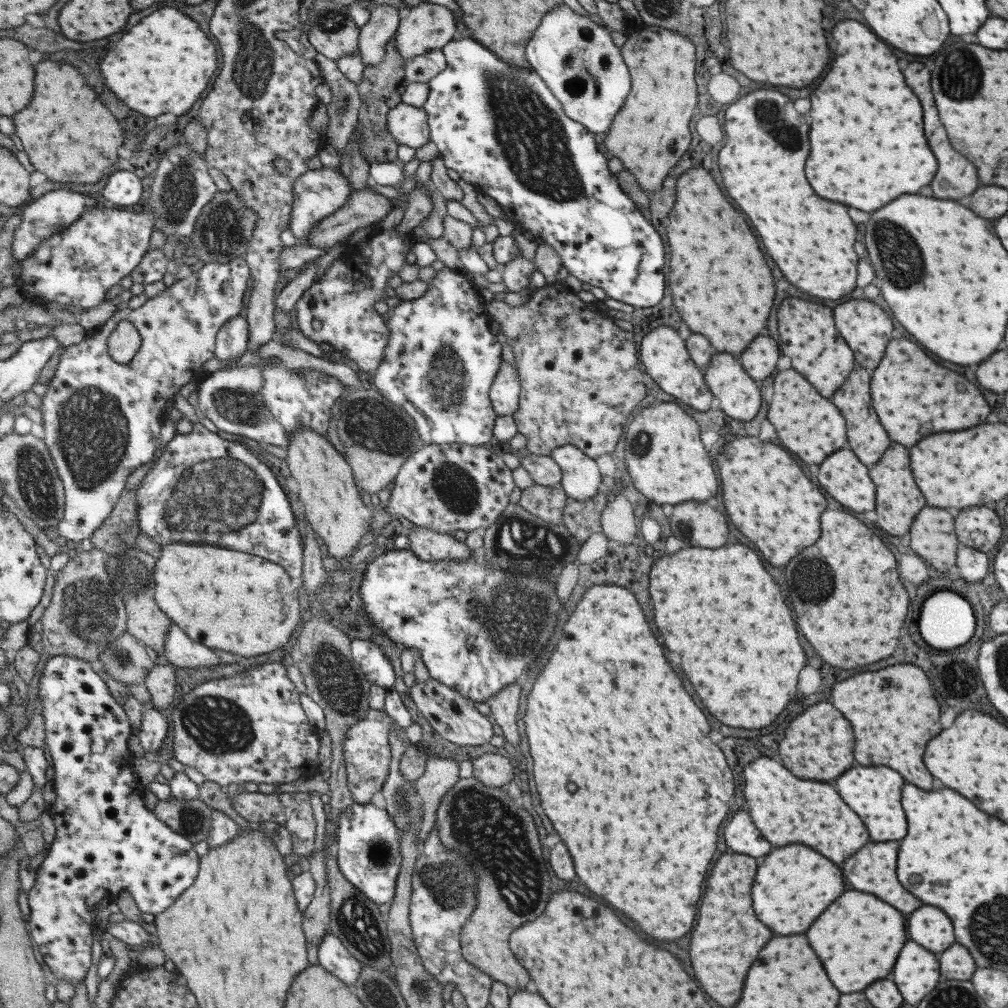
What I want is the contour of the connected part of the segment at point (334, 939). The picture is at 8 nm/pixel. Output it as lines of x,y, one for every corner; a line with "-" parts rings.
331,932
327,933
320,944
318,955
319,962
347,984
354,985
359,980
363,971
362,964
352,952
349,952
341,937

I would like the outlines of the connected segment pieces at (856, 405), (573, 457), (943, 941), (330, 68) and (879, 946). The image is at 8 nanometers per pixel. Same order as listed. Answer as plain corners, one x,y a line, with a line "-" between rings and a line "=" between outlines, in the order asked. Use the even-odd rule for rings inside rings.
853,368
849,378
845,380
845,384
841,384
841,388
837,388
837,392
831,396
831,402
835,404
835,408
843,414
845,418
845,428
847,428
847,444
849,448
855,452
855,456
859,458
861,464
875,464
881,454
885,452
885,448
889,446
889,438
885,434
885,430
881,428
881,424
877,424
875,412
871,410
871,400
869,400
869,376
871,370
865,368
=
563,445
548,454
560,468
559,485
575,501
584,501
597,494
601,476
595,461
573,445
=
921,906
907,918
907,936
929,952
943,952
953,944
953,930
949,918
929,906
=
317,52
313,60
325,76
326,86
332,90
334,101
327,106
329,120
325,135
329,136
329,145
340,157
358,124
362,105
359,87
341,72
336,60
327,58
321,52
=
849,890
843,892
805,932
831,984
841,992
863,990
869,982
885,978
905,942
903,916
875,896

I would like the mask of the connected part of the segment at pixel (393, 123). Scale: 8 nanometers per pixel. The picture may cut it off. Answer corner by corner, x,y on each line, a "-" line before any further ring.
402,102
388,112
387,122
388,133
394,136
399,145
417,149
425,146
431,139
428,112
424,108
417,108
412,104

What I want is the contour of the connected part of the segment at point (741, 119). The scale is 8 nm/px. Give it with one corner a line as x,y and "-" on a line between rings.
755,90
755,92
749,92
745,94
743,98
739,98
737,102
733,102
727,110
725,110
725,122
723,122
723,132
725,132
725,144
723,148
717,152
717,164
719,164
719,174
721,174
721,180
723,180
723,188
727,192
727,196
741,208
741,212
749,218
751,226
755,228
765,252
771,256
771,260
775,262
775,266
781,270
783,274
783,268
785,268
785,278
787,282
791,282
795,288
803,290
803,292
809,292
811,296
817,296
817,298
825,298
825,300
837,300
845,294
849,294
853,288
855,288
855,264
857,264
857,254
853,252
853,236
855,236
855,224
849,220
847,216
847,208
841,206
841,204
833,204
829,200
823,200
819,196
815,196
815,192
811,190
811,186
807,184
805,176
803,176
803,164
805,164
805,158
807,158
807,152
809,152
809,142
807,142
807,120
805,116
801,116
799,112
793,110
793,104
787,96
783,96
781,92
775,92
775,90

